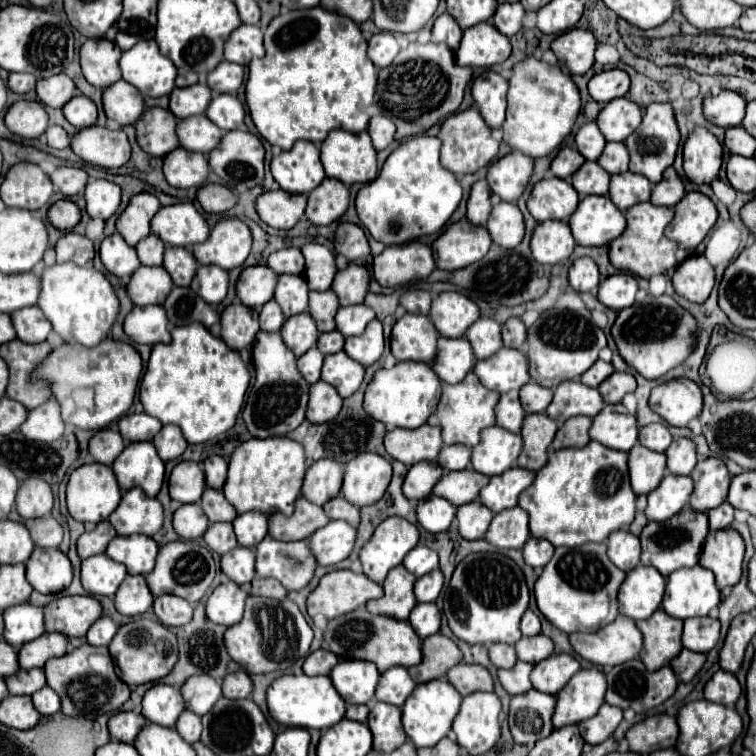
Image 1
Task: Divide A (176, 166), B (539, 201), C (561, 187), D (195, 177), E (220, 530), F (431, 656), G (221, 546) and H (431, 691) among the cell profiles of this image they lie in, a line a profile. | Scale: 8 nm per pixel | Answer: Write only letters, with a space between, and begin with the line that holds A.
A D
B C
E G
F
H

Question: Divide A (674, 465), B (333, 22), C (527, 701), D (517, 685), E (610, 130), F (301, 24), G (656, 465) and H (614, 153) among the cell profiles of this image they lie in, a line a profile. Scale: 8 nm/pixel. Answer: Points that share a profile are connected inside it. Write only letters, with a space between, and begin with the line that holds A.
A
B F
C
D
E
G
H

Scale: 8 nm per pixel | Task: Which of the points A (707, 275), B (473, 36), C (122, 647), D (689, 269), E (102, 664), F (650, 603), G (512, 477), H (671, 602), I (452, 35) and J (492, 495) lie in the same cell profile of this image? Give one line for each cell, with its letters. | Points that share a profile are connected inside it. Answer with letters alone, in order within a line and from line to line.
A D
B
C
E
F
G J
H
I

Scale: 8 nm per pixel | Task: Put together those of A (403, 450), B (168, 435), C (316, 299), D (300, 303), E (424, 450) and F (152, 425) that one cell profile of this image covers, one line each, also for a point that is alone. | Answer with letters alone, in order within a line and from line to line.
A E
B
C
D
F

